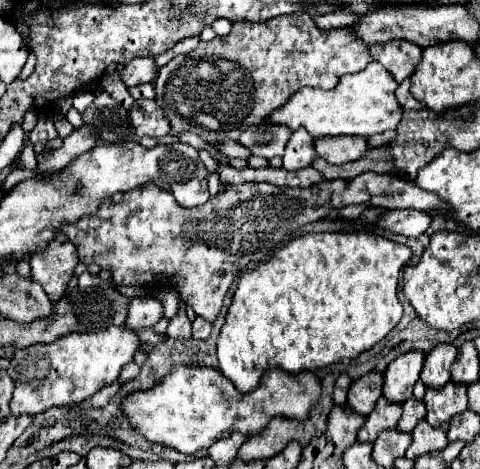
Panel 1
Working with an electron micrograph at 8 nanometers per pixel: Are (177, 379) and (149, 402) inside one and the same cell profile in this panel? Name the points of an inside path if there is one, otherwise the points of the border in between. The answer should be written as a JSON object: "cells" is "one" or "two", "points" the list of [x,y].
{"cells":"one","points":[[166,397]]}

